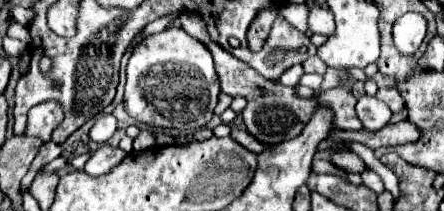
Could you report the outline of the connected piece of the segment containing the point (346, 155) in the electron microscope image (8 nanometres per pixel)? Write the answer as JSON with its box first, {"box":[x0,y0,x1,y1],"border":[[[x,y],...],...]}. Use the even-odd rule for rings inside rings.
{"box":[331,149,366,174],"border":[[[349,149],[333,151],[333,155],[331,155],[331,163],[339,169],[353,173],[361,174],[366,169],[366,165],[361,157],[355,155],[355,153],[349,151]]]}

